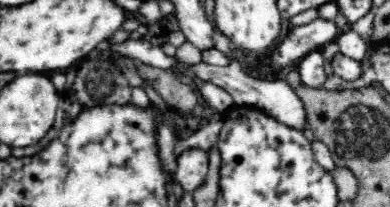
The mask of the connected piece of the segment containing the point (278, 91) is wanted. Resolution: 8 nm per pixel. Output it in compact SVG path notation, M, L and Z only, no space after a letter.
M201 62L195 65L185 65L188 69L192 69L203 81L208 81L222 87L225 91L228 91L234 99L234 105L248 107L254 107L266 113L276 121L283 123L295 130L299 130L303 127L308 127L306 121L306 112L303 107L304 102L301 102L299 96L295 94L293 88L286 82L286 80L263 80L261 78L255 78L245 73L245 70L241 68L241 64L235 63L228 66L209 65L208 63Z

